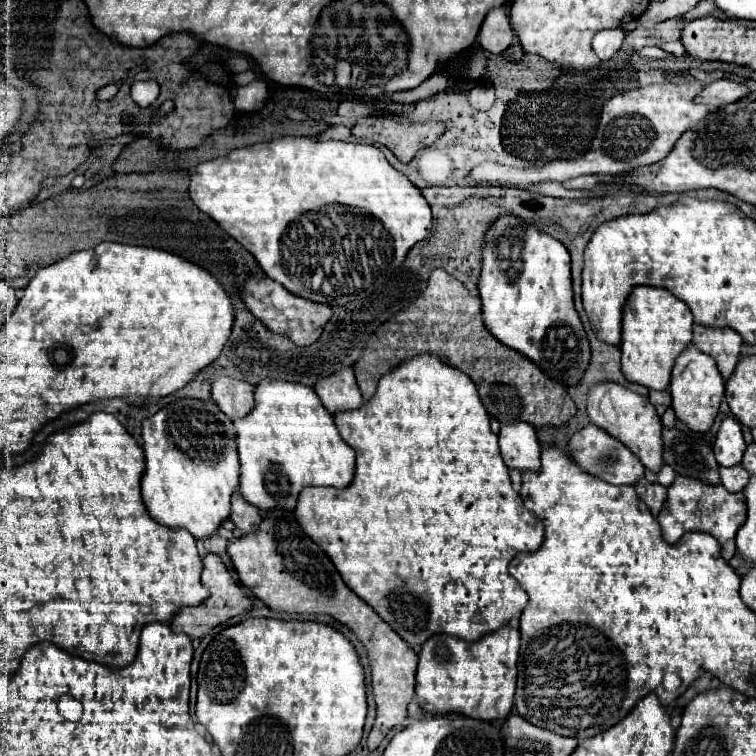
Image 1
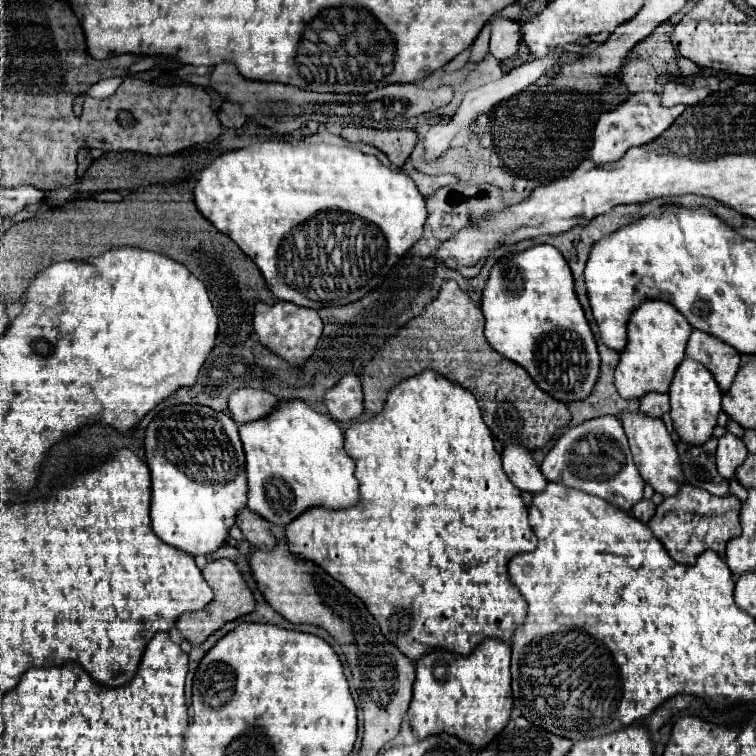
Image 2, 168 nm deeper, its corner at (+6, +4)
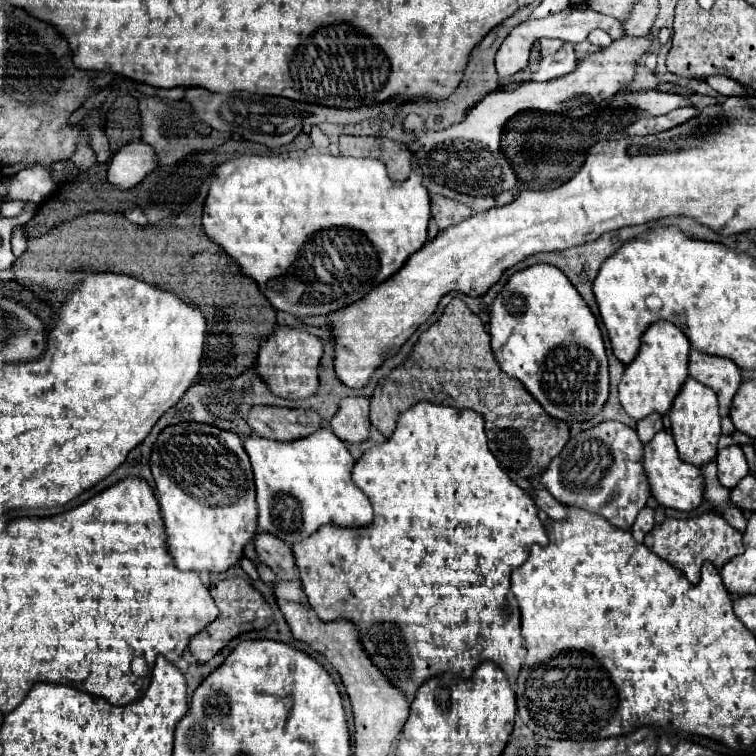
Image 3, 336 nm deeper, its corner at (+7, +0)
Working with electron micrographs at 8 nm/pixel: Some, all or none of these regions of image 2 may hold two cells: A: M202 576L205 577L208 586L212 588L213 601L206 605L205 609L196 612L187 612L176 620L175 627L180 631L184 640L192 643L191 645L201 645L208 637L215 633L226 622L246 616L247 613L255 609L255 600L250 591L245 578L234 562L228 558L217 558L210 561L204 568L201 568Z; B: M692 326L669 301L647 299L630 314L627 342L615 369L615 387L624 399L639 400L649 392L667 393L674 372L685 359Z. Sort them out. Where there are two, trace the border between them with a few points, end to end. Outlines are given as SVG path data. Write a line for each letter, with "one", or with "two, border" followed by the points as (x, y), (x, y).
A: one
B: one

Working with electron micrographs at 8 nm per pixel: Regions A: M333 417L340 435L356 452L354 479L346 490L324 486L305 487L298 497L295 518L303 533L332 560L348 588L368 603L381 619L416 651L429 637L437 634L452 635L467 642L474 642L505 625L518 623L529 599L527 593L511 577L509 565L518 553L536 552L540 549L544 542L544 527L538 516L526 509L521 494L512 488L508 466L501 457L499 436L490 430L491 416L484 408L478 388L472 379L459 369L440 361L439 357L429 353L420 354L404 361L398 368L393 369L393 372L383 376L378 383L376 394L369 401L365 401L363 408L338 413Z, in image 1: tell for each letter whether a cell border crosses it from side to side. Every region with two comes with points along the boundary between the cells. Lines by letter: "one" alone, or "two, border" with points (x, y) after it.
A: one

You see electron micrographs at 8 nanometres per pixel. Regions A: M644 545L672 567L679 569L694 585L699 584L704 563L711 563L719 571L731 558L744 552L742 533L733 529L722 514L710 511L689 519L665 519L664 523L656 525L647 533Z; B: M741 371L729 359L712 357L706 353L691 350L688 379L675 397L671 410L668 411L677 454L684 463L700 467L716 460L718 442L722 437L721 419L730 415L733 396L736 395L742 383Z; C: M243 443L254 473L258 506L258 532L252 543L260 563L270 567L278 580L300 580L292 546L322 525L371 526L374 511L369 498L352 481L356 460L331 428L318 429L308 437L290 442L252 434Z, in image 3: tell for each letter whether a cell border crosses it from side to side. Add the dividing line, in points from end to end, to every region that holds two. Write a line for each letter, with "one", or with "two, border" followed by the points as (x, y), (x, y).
A: one
B: two, border (689, 376), (705, 384), (715, 393), (718, 412), (721, 418)
C: two, border (258, 532), (263, 531), (273, 534), (291, 546)

